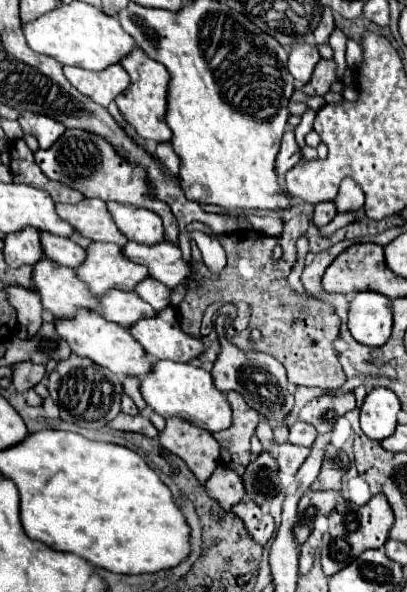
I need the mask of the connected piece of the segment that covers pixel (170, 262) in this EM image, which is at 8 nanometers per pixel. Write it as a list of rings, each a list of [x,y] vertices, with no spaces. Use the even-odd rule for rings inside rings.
[[[126,243],[124,253],[130,261],[150,269],[150,277],[158,279],[170,289],[178,285],[188,285],[192,277],[192,267],[182,259],[182,251],[174,243],[158,243],[156,247],[144,247],[138,243]]]

